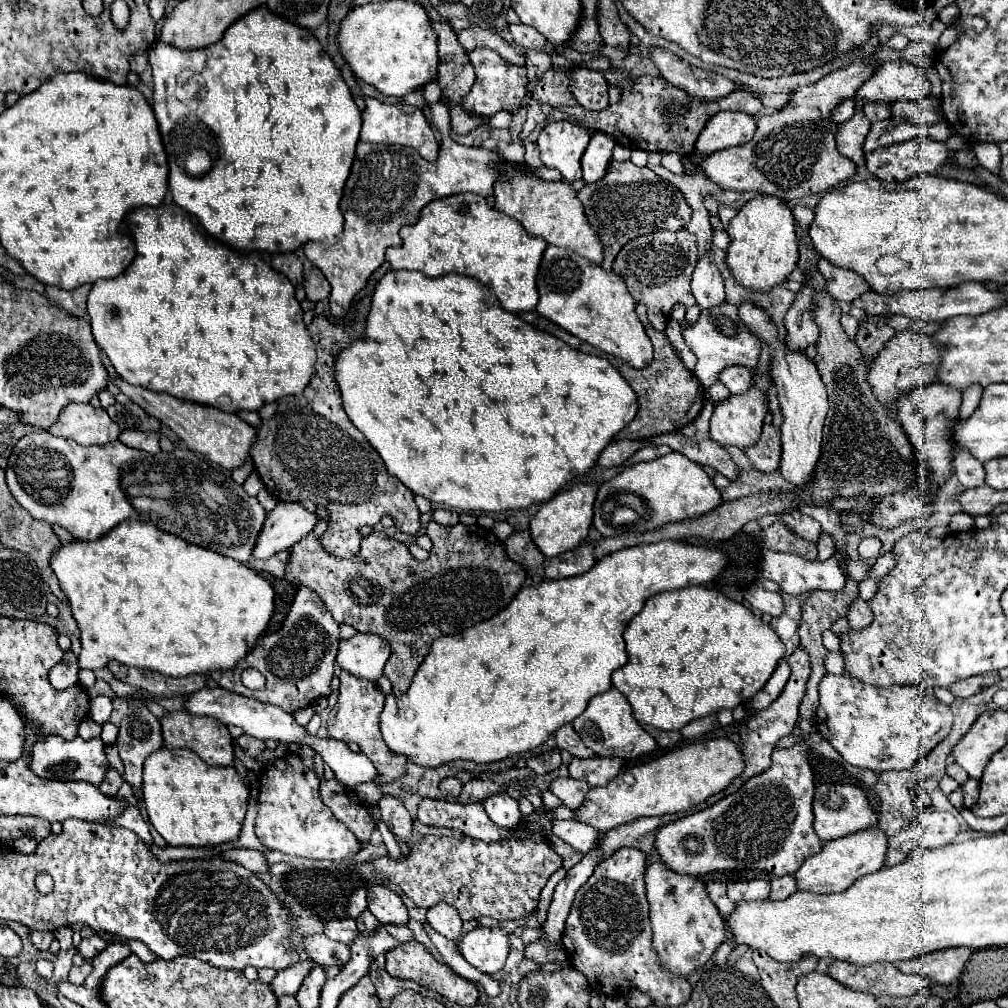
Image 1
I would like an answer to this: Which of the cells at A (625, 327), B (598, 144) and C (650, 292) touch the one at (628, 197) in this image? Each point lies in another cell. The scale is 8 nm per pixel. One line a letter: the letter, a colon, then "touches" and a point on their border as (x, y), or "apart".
A: touches (604, 268)
B: touches (603, 176)
C: touches (641, 236)

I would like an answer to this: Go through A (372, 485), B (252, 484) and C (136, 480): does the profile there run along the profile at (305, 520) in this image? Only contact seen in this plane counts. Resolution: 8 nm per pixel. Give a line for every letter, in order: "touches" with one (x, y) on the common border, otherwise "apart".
A: touches (289, 501)
B: apart
C: touches (259, 535)

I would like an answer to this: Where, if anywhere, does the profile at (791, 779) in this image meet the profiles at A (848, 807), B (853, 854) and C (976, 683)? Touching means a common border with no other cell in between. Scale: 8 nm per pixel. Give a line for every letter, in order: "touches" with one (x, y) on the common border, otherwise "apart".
A: touches (813, 815)
B: touches (809, 856)
C: apart

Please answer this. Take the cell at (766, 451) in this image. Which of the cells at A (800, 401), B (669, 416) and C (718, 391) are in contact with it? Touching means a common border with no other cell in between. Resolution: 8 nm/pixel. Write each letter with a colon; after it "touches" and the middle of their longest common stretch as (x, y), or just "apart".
A: touches (781, 448)
B: apart
C: apart

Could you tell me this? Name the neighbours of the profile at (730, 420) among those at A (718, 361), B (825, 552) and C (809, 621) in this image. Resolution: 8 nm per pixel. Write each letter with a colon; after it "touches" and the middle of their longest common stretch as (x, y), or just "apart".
A: apart
B: apart
C: apart

